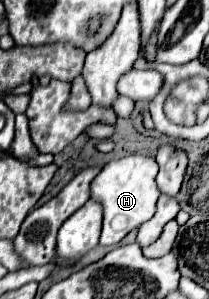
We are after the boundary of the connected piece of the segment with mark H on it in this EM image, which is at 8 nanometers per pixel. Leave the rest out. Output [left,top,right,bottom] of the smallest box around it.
[92,154,160,246]

